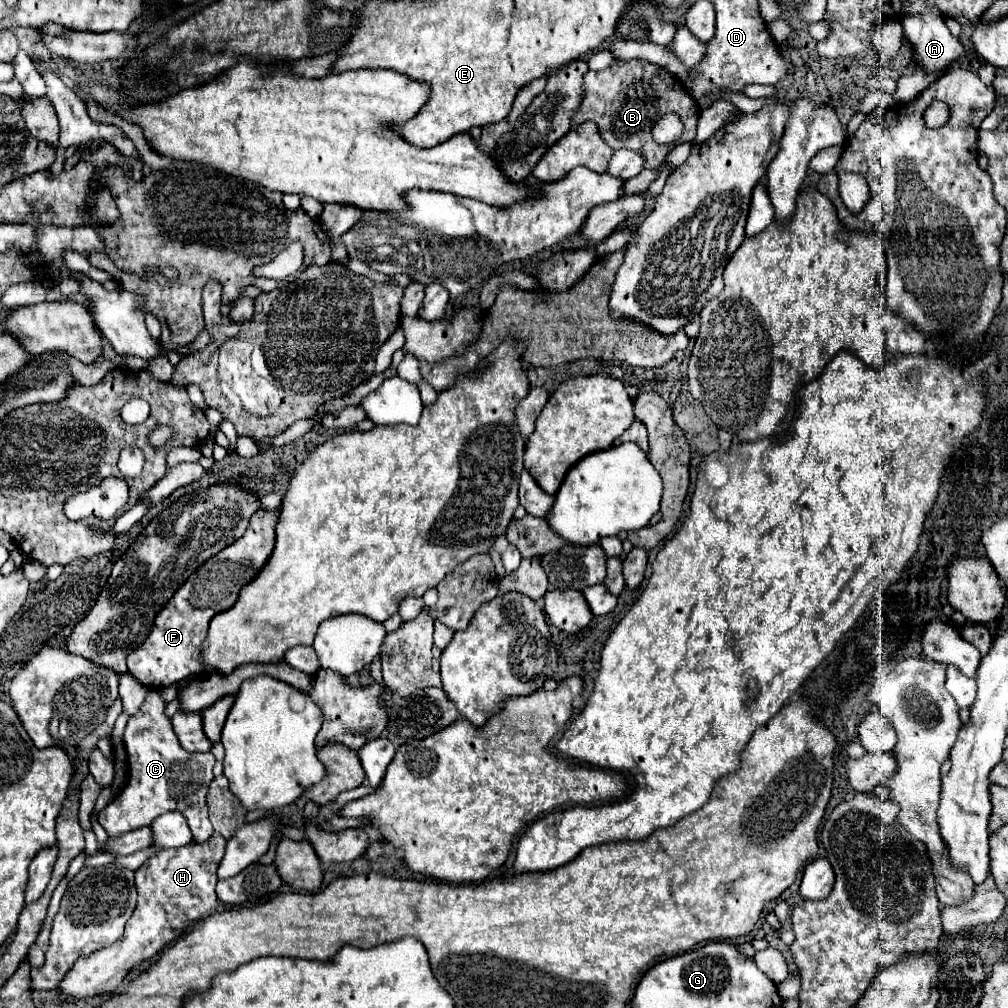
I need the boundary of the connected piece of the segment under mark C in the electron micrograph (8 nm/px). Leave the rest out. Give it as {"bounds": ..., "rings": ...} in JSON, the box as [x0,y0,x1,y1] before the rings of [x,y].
{"bounds":[98,690,216,844],"rings":[[[150,690],[140,710],[128,718],[124,746],[128,752],[130,778],[124,790],[100,812],[98,820],[110,836],[120,836],[124,832],[150,826],[152,820],[164,812],[180,812],[192,830],[194,842],[202,844],[214,832],[208,820],[206,792],[214,778],[212,766],[216,760],[212,752],[186,752],[176,740],[164,708],[166,702],[160,690]]]}

